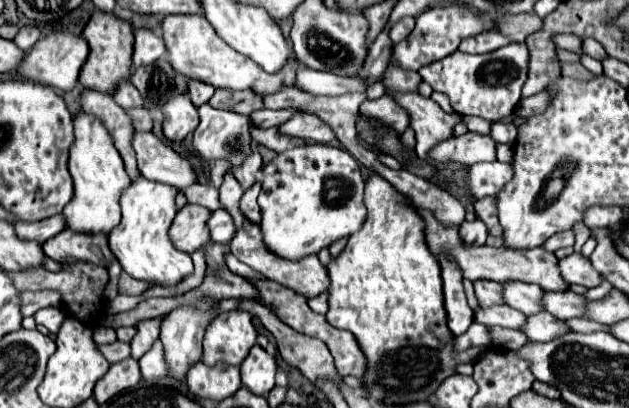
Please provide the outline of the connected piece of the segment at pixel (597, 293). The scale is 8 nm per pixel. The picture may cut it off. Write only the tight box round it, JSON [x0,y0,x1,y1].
[585,277,612,300]

